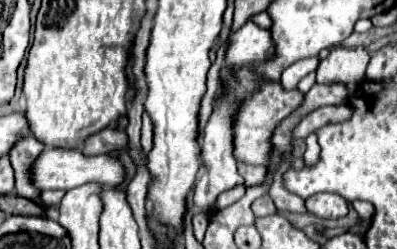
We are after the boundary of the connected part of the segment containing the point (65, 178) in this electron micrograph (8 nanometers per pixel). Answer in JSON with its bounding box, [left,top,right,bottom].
[30,148,124,190]

